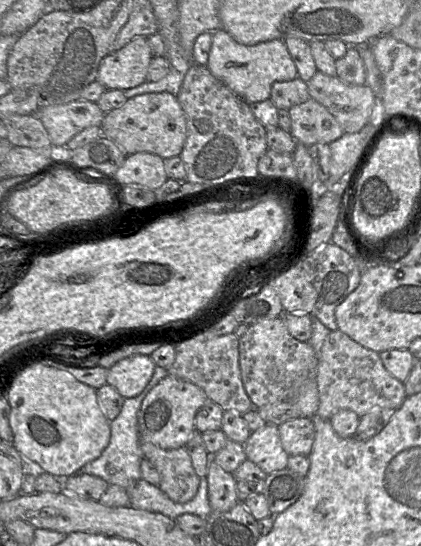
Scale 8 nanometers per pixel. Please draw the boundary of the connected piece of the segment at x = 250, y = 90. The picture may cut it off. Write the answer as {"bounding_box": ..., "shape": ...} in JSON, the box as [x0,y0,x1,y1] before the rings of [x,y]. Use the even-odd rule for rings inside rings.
{"bounding_box":[207,29,298,104],"shape":[[[224,29],[212,32],[212,47],[207,68],[248,104],[269,99],[274,82],[291,81],[298,77],[296,65],[283,39],[244,45],[238,43]]]}

